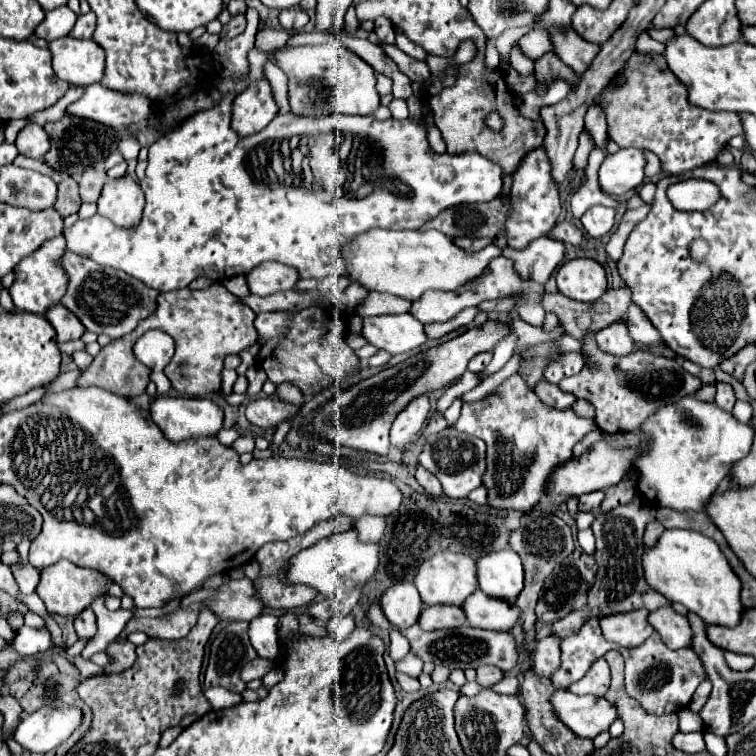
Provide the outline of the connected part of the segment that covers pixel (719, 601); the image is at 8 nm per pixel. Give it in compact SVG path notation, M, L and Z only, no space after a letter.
M664 530L652 548L642 554L642 568L648 586L660 592L668 602L680 602L698 614L706 624L736 626L744 606L740 604L740 580L714 540L694 530Z

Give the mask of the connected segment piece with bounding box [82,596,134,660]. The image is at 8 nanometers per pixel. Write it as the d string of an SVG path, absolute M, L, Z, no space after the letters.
M100 596L96 600L96 604L92 604L92 610L98 618L98 634L82 650L84 660L88 660L92 654L96 654L96 650L104 650L108 646L108 642L112 642L122 632L126 622L134 616L134 610L116 610L116 612L106 610L104 596Z

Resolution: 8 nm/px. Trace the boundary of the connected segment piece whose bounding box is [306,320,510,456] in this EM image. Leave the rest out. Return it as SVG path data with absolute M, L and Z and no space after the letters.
M488 320L482 326L472 326L464 334L460 334L440 346L434 346L420 354L414 354L408 360L404 360L402 364L386 368L386 370L358 382L356 386L342 390L328 406L324 406L318 412L308 416L306 430L316 436L330 438L338 446L368 450L368 452L376 452L376 454L384 456L390 450L388 434L390 434L392 422L412 402L412 398L446 388L452 380L460 378L466 372L466 366L472 356L492 350L496 346L496 342L500 338L504 338L506 334L510 334L510 330L504 324L494 322L494 320Z

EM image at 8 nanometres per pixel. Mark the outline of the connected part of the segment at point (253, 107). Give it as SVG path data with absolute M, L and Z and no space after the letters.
M260 80L252 86L248 86L248 90L244 90L242 94L238 94L232 102L232 130L238 132L238 136L246 138L246 136L252 136L252 134L258 134L260 130L264 130L272 118L276 116L276 102L272 98L272 90L270 90L270 84L268 80Z

